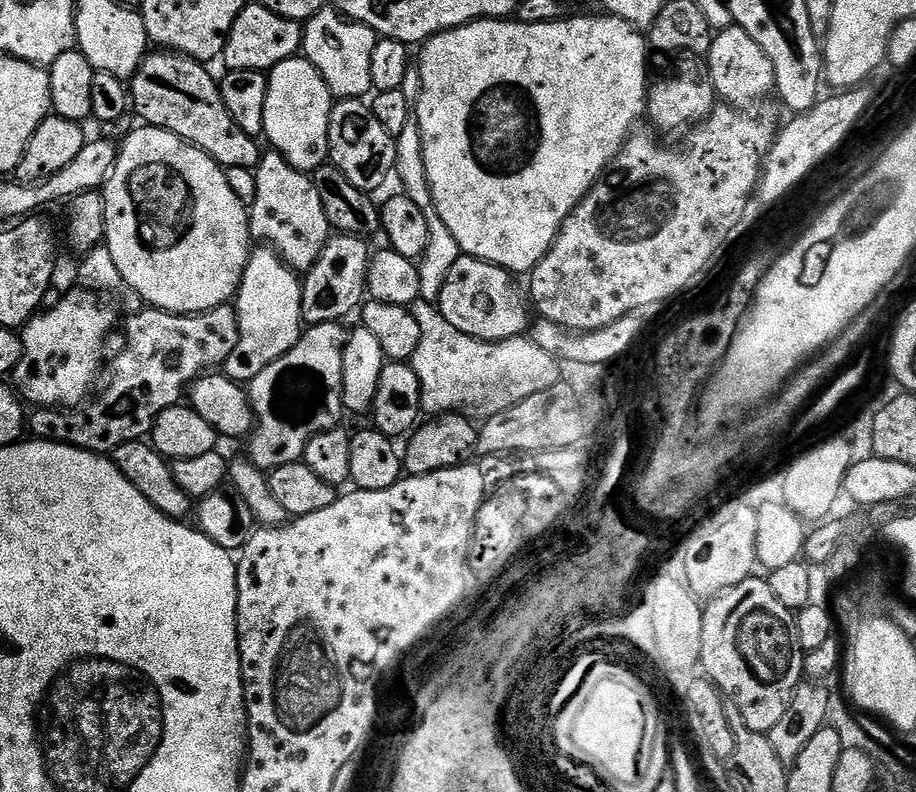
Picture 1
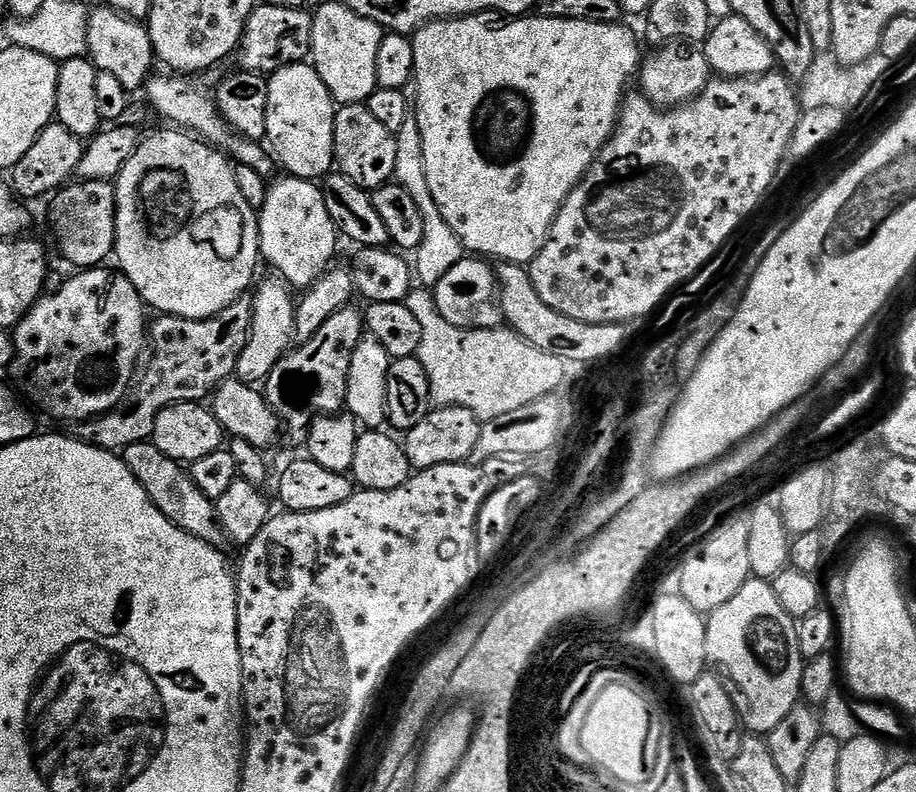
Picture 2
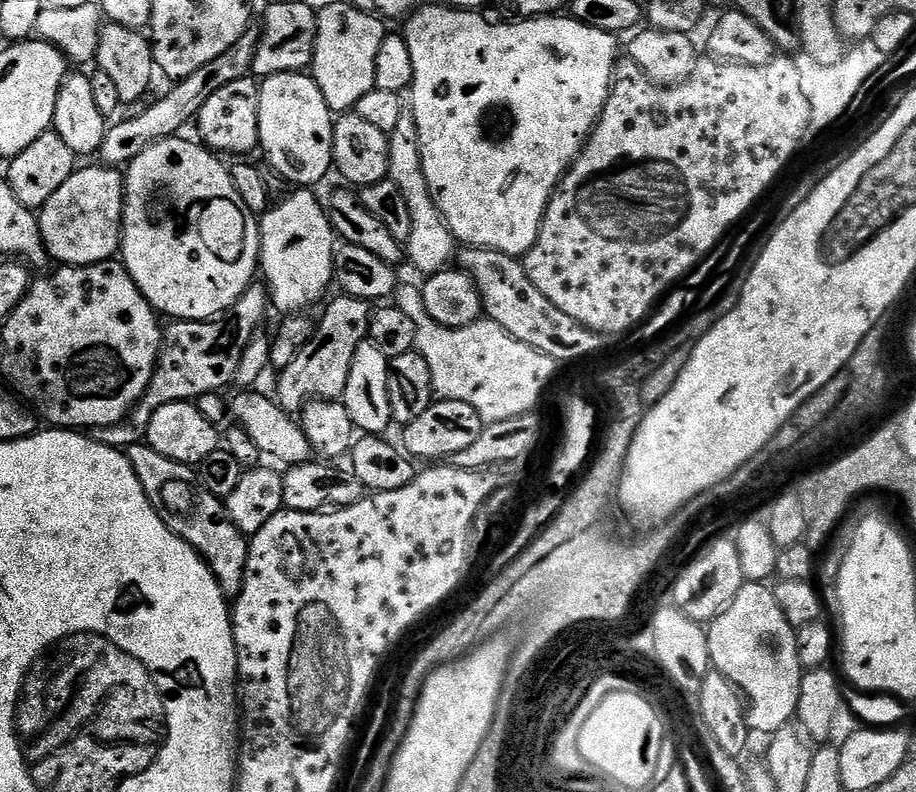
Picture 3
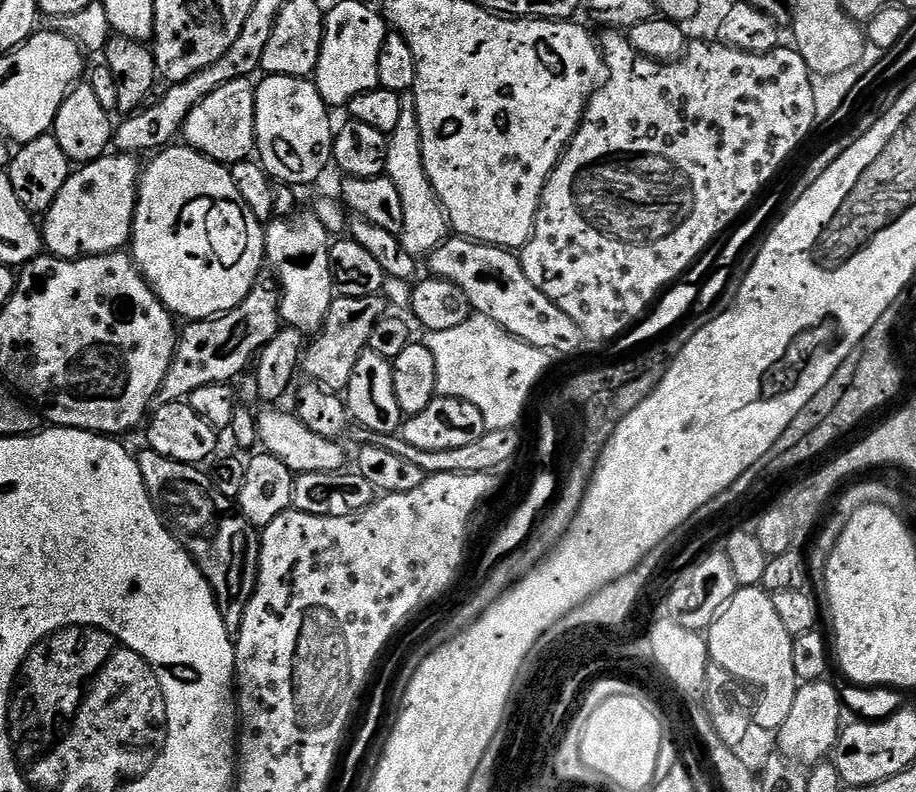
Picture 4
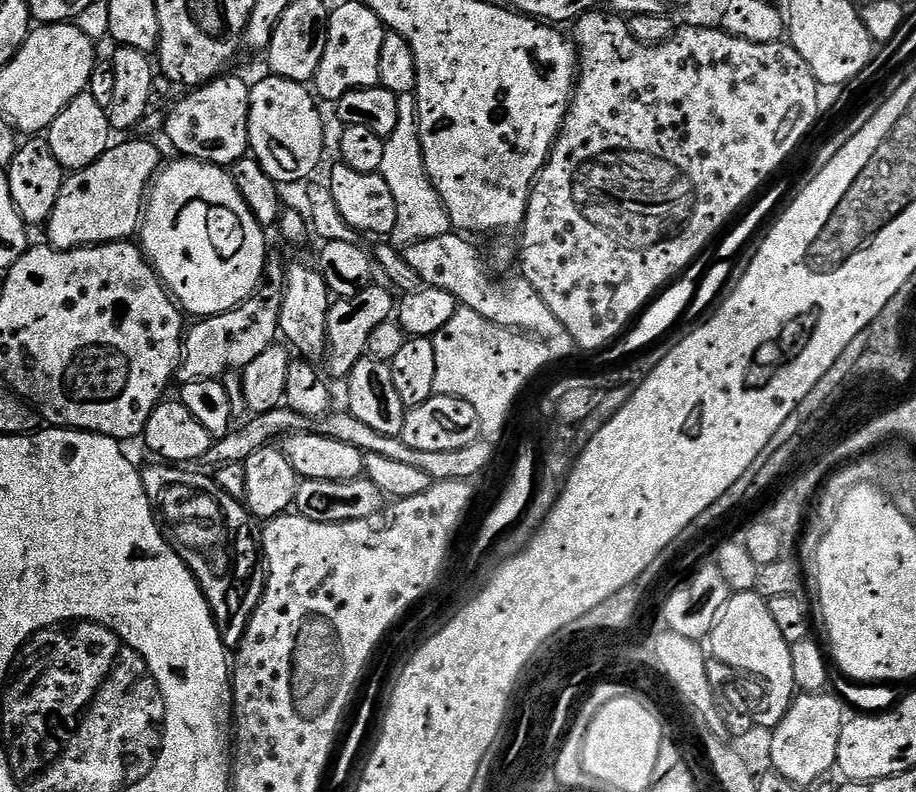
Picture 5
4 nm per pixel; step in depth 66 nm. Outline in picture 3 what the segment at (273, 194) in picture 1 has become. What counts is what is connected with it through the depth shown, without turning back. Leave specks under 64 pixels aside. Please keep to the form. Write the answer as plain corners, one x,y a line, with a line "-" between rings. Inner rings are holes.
292,190
283,199
277,199
268,211
259,217
260,226
260,262
259,271
264,272
263,279
270,293
270,304
280,314
304,314
320,299
323,301
329,295
328,287
334,284
332,262
336,259
338,237
332,231
332,223
328,220
325,205
315,196
312,190

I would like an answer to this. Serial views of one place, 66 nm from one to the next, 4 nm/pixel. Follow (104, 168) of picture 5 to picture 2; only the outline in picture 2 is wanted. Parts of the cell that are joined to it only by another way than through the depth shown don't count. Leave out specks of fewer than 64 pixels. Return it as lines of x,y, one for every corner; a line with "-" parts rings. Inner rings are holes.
82,180
69,182
51,197
48,224
60,252
73,264
73,269
98,268
113,255
116,247
116,189
107,180

